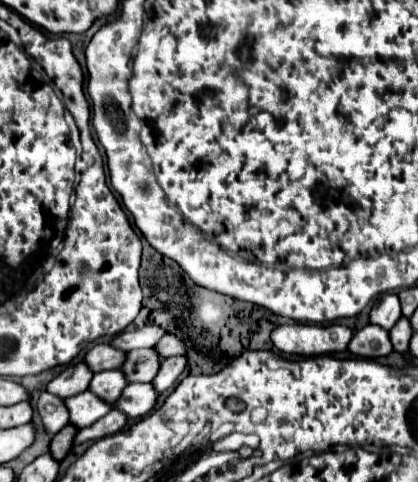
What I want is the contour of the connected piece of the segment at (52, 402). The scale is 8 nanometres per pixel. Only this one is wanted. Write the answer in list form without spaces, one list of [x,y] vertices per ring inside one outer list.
[[[43,391],[37,401],[37,411],[43,421],[43,429],[47,435],[59,433],[69,423],[69,411],[63,403],[63,399],[57,399],[55,395]]]

